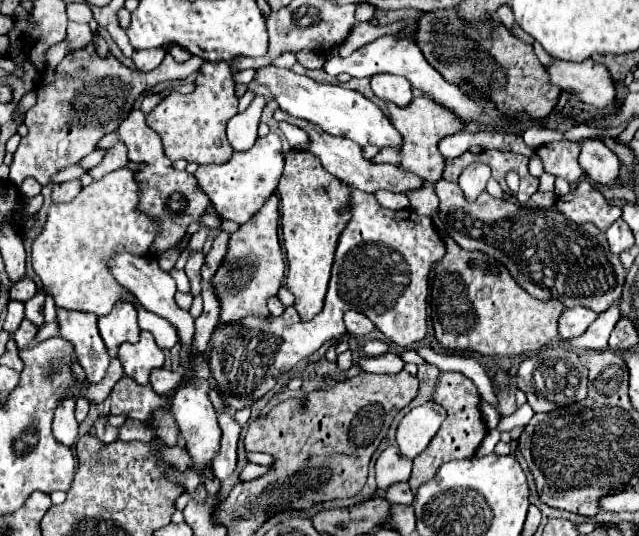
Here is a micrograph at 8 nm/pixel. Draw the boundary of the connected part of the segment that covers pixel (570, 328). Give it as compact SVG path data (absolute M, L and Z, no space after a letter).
M566 308L560 314L560 322L558 322L558 336L568 340L568 338L576 338L580 334L586 332L586 328L594 322L598 314L588 310L588 308Z

